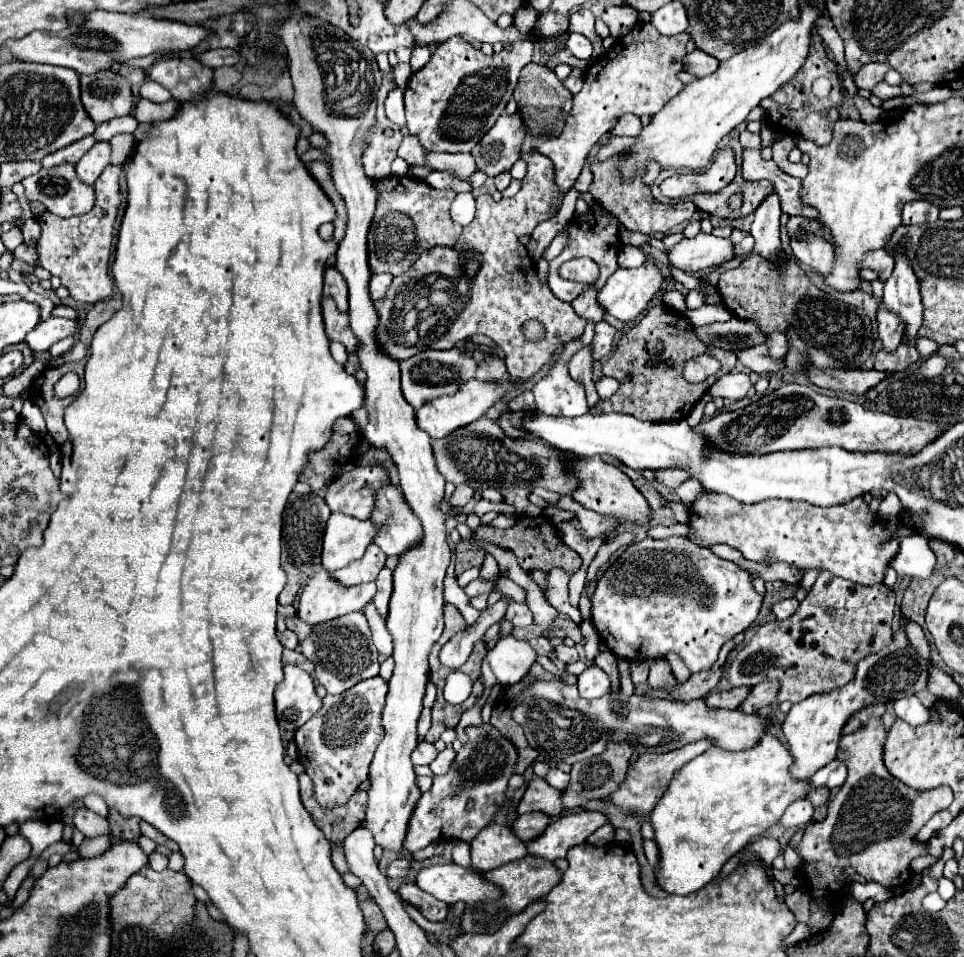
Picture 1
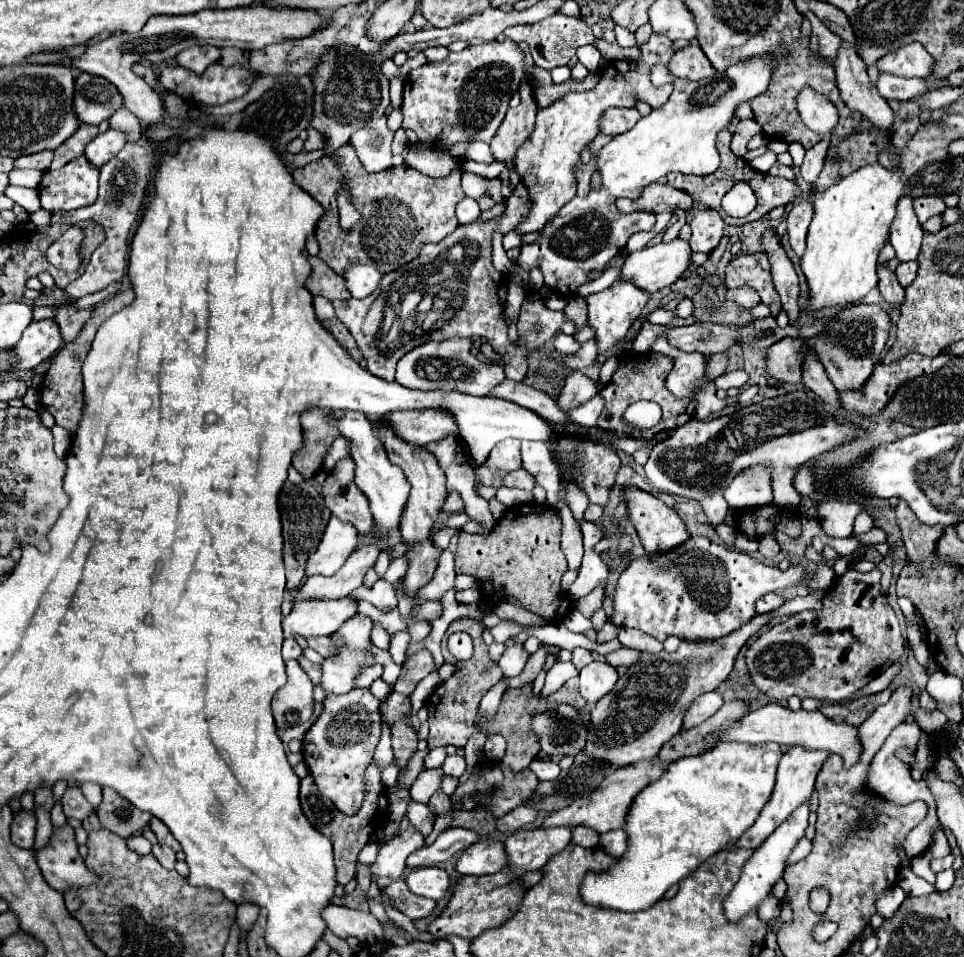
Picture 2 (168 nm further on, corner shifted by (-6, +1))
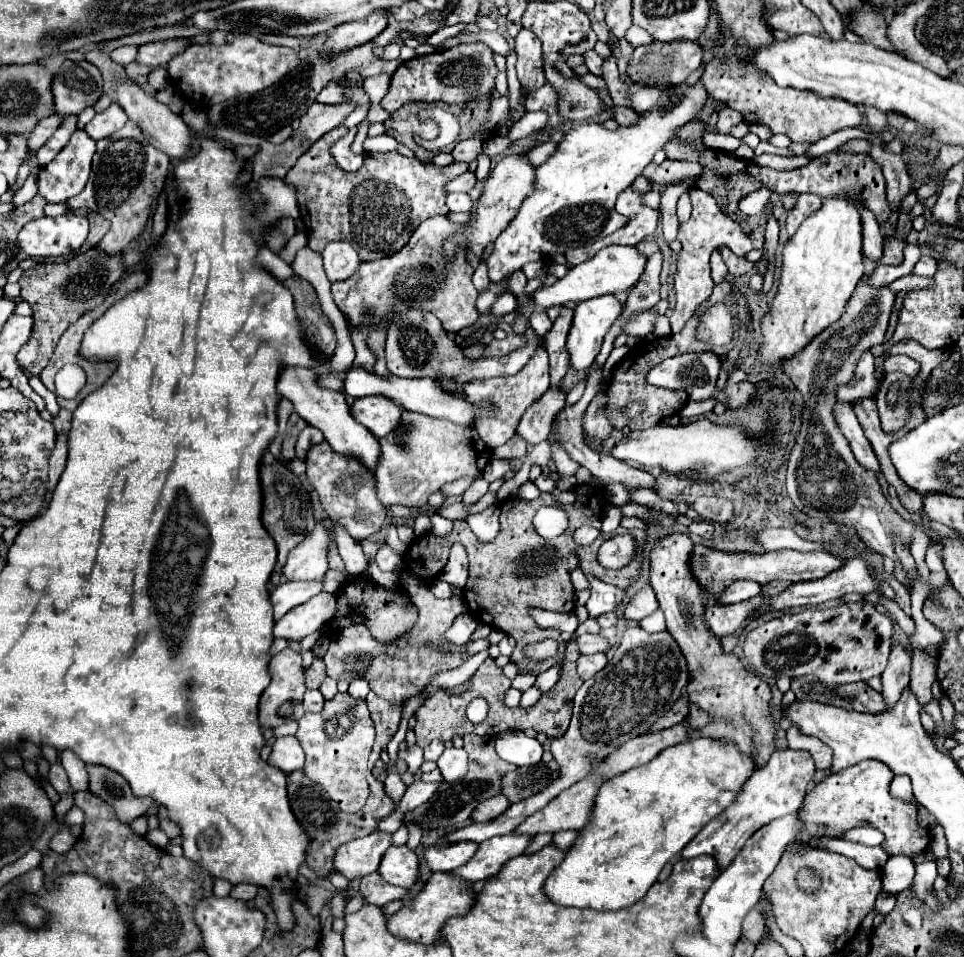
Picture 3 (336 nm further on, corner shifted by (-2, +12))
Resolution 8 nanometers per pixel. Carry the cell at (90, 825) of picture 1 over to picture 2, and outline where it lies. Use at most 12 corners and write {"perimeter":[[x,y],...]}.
{"perimeter":[[77,785],[63,795],[63,813],[83,821],[95,807]]}

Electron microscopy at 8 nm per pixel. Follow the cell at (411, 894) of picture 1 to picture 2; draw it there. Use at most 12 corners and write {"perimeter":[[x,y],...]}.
{"perimeter":[[403,879],[383,891],[413,921],[429,917],[435,901],[411,893]]}

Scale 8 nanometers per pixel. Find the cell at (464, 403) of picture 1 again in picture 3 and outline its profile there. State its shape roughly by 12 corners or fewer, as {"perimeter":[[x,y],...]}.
{"perimeter":[[385,396],[357,398],[353,418],[377,438],[399,426],[399,404]]}

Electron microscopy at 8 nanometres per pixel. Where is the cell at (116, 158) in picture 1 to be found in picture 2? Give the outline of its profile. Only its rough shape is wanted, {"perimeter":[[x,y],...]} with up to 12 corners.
{"perimeter":[[119,109],[111,127],[121,131],[129,143],[141,137],[141,125],[131,111]]}

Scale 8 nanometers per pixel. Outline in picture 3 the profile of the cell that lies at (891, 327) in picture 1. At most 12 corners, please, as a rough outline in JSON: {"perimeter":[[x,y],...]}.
{"perimeter":[[857,206],[863,252],[873,262],[883,254],[883,234],[871,210]]}

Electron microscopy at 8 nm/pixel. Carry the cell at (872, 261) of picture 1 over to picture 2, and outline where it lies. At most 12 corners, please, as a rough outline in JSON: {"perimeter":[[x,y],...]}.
{"perimeter":[[899,263],[895,275],[903,287],[911,285],[917,263]]}

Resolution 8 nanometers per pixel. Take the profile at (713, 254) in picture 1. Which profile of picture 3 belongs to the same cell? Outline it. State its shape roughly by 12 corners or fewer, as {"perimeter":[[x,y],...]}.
{"perimeter":[[607,246],[537,288],[539,308],[627,292],[645,258],[633,246]]}

